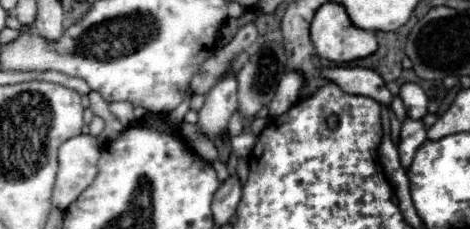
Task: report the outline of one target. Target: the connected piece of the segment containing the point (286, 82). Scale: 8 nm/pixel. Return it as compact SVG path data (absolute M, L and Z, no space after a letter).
M287 71L280 79L273 100L269 105L269 116L279 117L299 101L303 77L297 71Z

